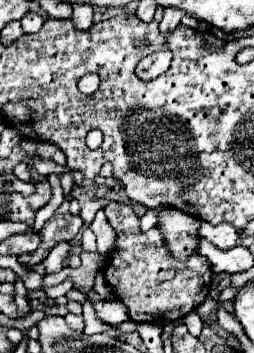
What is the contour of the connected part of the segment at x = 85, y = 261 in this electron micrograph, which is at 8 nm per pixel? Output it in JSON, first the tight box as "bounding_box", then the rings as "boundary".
{"bounding_box":[43,251,98,293],"boundary":[[[82,251],[80,257],[82,257],[82,265],[78,269],[64,267],[58,273],[48,274],[43,278],[44,286],[55,286],[60,281],[70,279],[74,289],[78,289],[82,293],[90,293],[90,289],[94,287],[94,277],[98,273],[98,253]]]}

